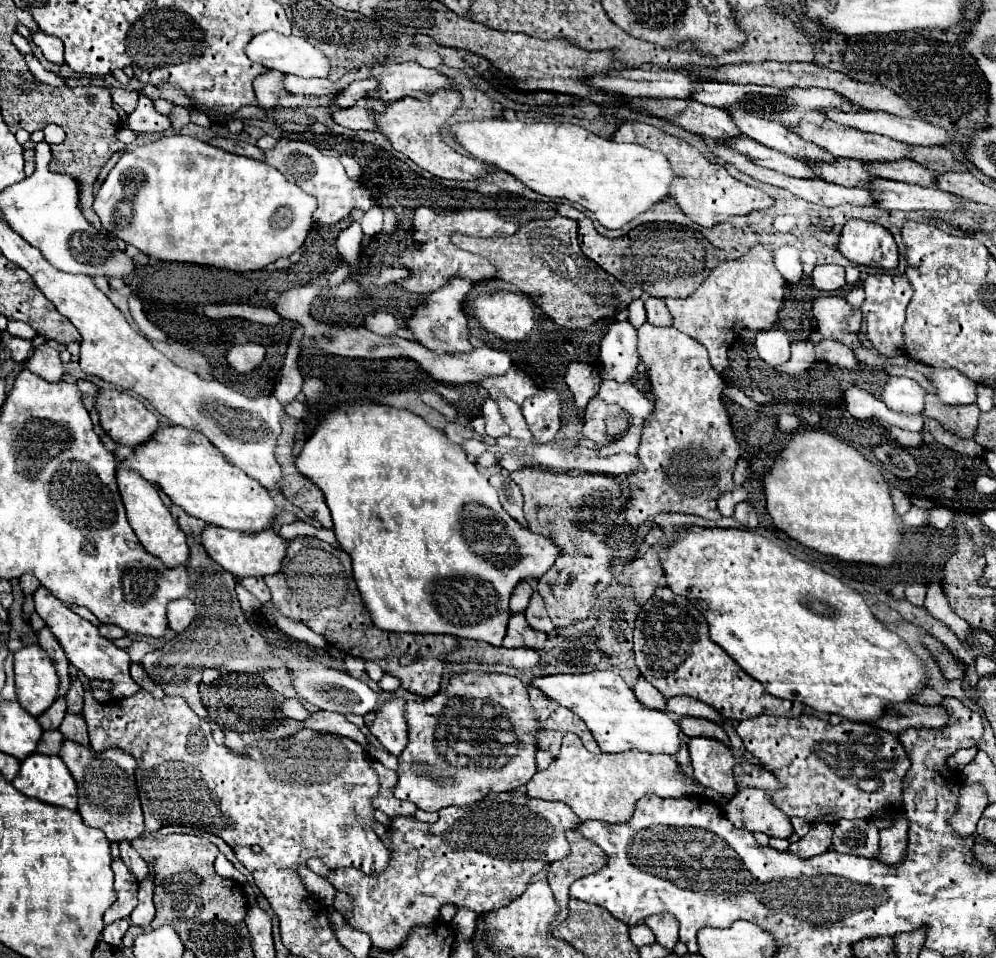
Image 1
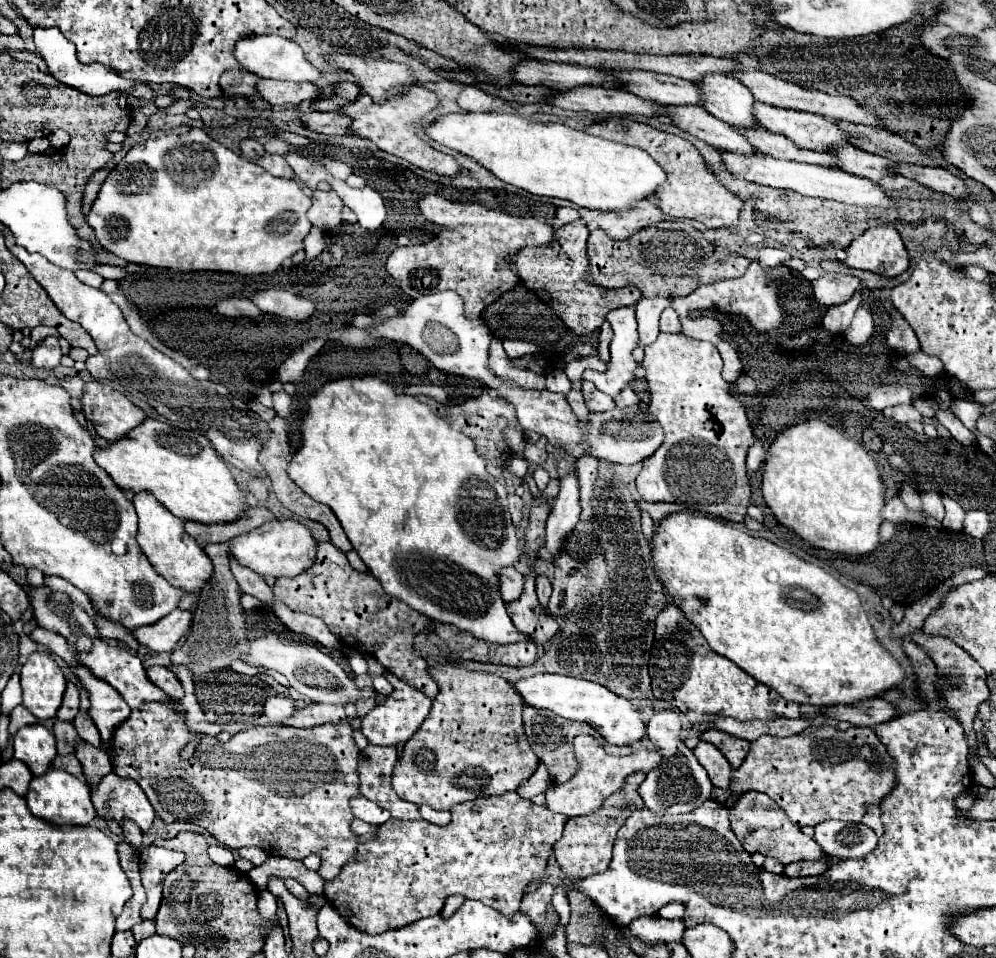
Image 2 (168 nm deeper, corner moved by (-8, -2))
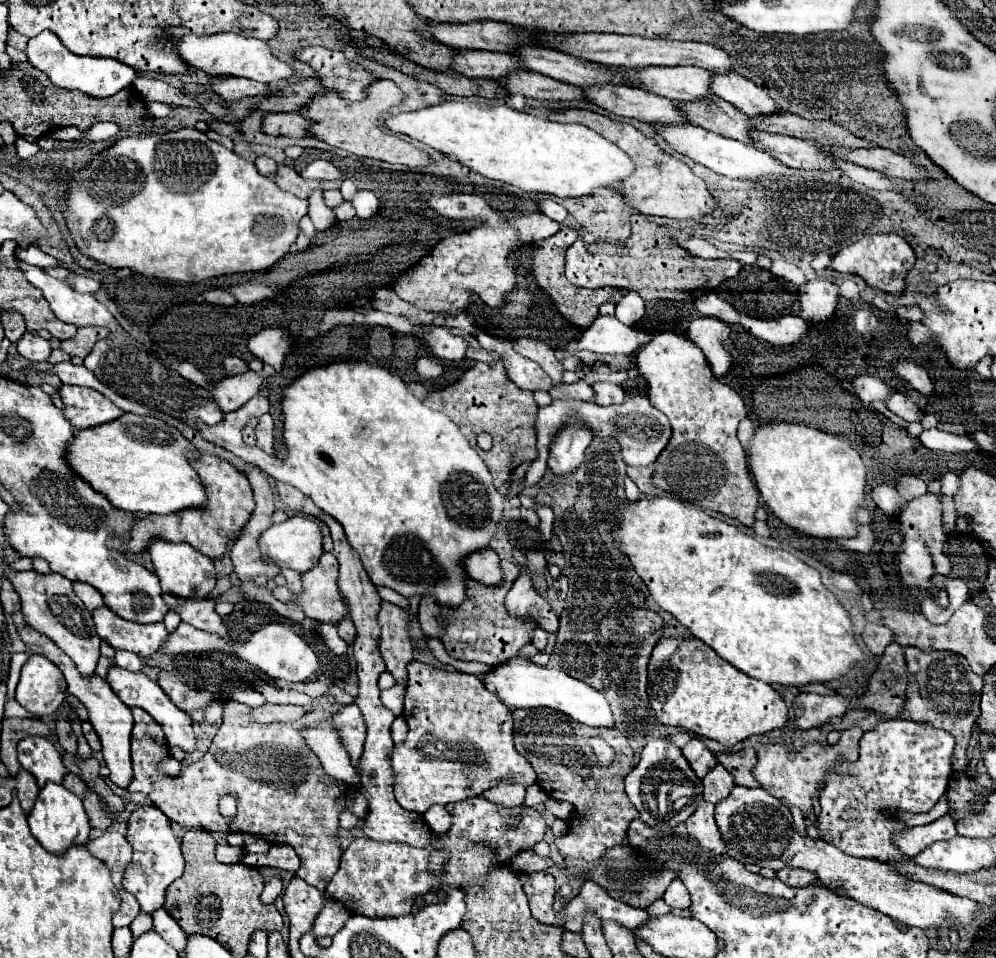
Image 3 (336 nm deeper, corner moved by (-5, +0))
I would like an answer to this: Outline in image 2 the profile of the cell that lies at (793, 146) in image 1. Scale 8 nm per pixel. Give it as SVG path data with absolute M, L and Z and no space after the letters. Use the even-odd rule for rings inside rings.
M705 76L699 82L703 90L703 108L715 118L731 124L733 128L757 128L761 126L753 114L755 98L747 92L745 84L739 84L731 76Z

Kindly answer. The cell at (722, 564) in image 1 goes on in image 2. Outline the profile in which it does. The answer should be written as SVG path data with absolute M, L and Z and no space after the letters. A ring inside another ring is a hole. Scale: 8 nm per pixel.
M677 512L677 514L667 516L659 524L651 544L653 544L653 564L655 564L657 578L663 582L663 588L669 592L673 602L679 608L683 608L685 616L701 630L701 634L709 642L709 646L717 654L733 660L741 670L745 670L757 682L763 682L765 686L773 688L787 702L809 704L809 706L815 706L817 710L825 710L825 708L839 706L839 704L857 704L857 702L865 702L865 700L871 700L871 698L879 698L883 692L899 686L905 680L905 672L903 672L901 664L897 662L897 658L893 658L893 654L877 640L875 630L869 624L867 612L865 612L857 592L843 586L835 576L825 572L823 568L801 560L793 552L789 552L789 550L785 550L785 548L781 548L781 546L777 546L777 544L773 544L765 538L749 536L749 534L733 528L731 524L727 524L723 520L717 520L717 518L711 518L711 516L701 516L701 514L691 514L691 512Z

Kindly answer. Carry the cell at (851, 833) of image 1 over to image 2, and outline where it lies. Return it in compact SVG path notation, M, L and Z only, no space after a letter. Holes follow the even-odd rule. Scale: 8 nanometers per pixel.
M827 820L817 824L813 834L813 840L821 844L823 852L841 860L847 858L863 858L873 848L877 848L877 834L857 822L839 822L839 820Z

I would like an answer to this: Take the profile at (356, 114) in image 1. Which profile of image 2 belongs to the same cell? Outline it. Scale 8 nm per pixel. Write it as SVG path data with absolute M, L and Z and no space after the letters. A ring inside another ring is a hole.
M307 112L301 116L303 124L321 134L349 134L351 132L351 118L343 116L343 112Z

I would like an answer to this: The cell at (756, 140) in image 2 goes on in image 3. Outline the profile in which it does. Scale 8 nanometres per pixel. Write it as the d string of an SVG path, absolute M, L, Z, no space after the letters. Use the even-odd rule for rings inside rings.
M708 94L708 98L700 98L696 102L684 102L680 108L684 108L684 114L688 114L690 122L696 126L744 144L752 142L748 132L754 128L748 116L722 98L716 98L714 94Z

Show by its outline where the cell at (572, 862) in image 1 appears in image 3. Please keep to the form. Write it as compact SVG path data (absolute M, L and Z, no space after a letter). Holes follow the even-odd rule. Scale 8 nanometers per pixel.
M514 710L514 746L538 774L538 786L558 800L574 804L574 811L568 821L568 832L556 838L558 850L564 856L582 858L596 862L606 848L624 842L626 830L632 820L638 818L638 810L630 804L624 792L624 776L632 770L632 748L624 734L616 728L590 728L554 710ZM588 738L602 738L614 748L616 758L608 766L600 766L594 754L582 752Z

